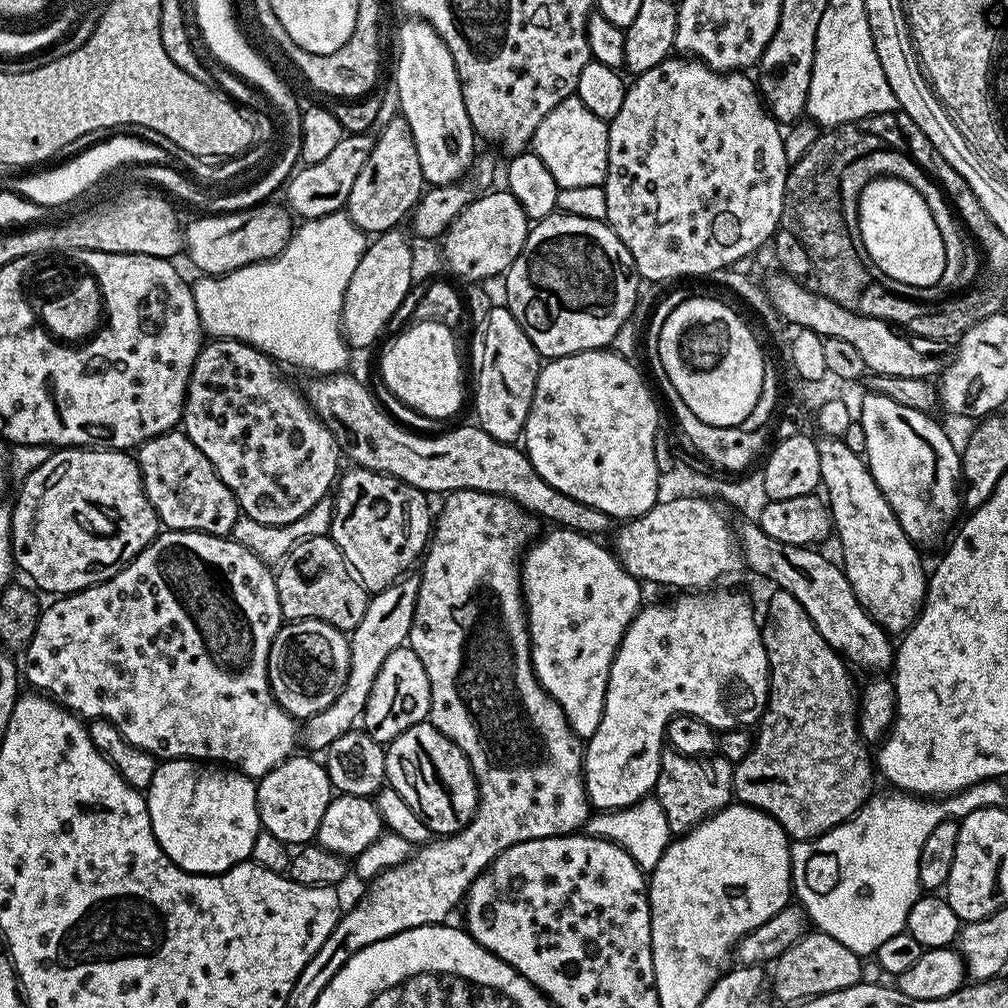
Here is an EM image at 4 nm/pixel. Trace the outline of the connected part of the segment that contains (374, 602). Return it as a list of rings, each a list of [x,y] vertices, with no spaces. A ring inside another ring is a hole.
[[[408,574],[390,586],[386,586],[386,590],[375,593],[369,599],[366,614],[362,614],[362,622],[358,622],[356,629],[350,633],[348,642],[350,670],[340,699],[332,702],[330,706],[326,706],[326,710],[303,721],[302,744],[313,748],[313,750],[308,750],[313,753],[323,753],[334,742],[338,742],[338,738],[342,738],[342,734],[353,731],[361,723],[364,707],[370,698],[370,690],[374,686],[374,678],[378,678],[378,670],[382,670],[382,662],[386,662],[386,658],[390,654],[394,654],[394,650],[403,648],[408,643],[419,589],[419,575]]]

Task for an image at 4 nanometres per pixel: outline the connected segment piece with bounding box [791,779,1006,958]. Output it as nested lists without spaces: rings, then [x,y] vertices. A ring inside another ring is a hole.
[[[999,779],[983,780],[971,784],[961,792],[947,798],[921,798],[899,790],[893,796],[880,796],[869,799],[868,803],[856,813],[855,817],[831,828],[826,834],[815,840],[797,840],[792,849],[792,887],[799,907],[812,920],[819,931],[830,934],[842,946],[846,946],[857,956],[864,958],[866,954],[875,953],[886,938],[894,938],[894,934],[905,931],[910,906],[914,906],[917,896],[921,895],[919,882],[919,856],[923,843],[929,837],[934,826],[949,818],[959,817],[979,808],[1005,807],[1004,788]]]

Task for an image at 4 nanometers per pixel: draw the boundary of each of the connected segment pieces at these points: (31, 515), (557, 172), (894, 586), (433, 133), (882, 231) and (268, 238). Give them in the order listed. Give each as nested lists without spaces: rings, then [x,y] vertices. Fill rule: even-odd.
[[[62,448],[53,451],[52,456],[46,458],[46,462],[42,462],[42,466],[33,468],[27,476],[23,477],[21,484],[24,485],[21,486],[20,493],[16,496],[16,505],[11,505],[10,508],[12,513],[12,558],[15,567],[19,571],[21,568],[33,580],[31,583],[41,593],[56,592],[52,594],[67,594],[69,592],[80,592],[83,588],[89,588],[114,578],[114,574],[121,572],[157,536],[162,528],[160,519],[156,516],[154,506],[149,502],[144,493],[144,483],[140,477],[140,466],[124,450],[115,448]]]
[[[577,97],[563,99],[538,124],[531,149],[542,159],[543,165],[553,174],[560,188],[602,186],[608,172],[609,134],[607,121],[591,114]]]
[[[821,435],[816,440],[820,459],[820,482],[826,497],[828,511],[832,514],[832,527],[835,535],[840,535],[840,556],[842,567],[858,602],[868,611],[869,616],[889,634],[903,634],[912,627],[913,622],[924,611],[924,599],[928,593],[929,573],[920,565],[917,545],[902,530],[890,502],[878,490],[878,482],[868,469],[868,462],[861,453],[850,450],[843,438]]]
[[[408,18],[405,19],[405,21],[405,24],[400,28],[400,53],[396,56],[396,100],[400,103],[398,112],[410,126],[410,134],[414,138],[414,146],[418,150],[418,163],[422,165],[422,174],[424,175],[425,181],[432,186],[454,184],[461,178],[469,175],[470,169],[478,155],[478,149],[476,149],[478,137],[476,131],[472,129],[470,114],[466,114],[466,102],[462,102],[462,86],[460,85],[460,79],[458,78],[458,70],[454,66],[454,58],[450,58],[450,50],[446,46],[446,42],[442,42],[442,38],[439,34],[437,34],[426,21],[417,20],[415,18]]]
[[[894,176],[870,181],[860,192],[858,222],[858,240],[863,255],[867,259],[869,256],[876,263],[877,270],[896,280],[897,285],[909,284],[928,290],[942,278],[946,266],[944,239],[934,222],[930,206],[914,186]]]
[[[260,202],[237,212],[205,214],[186,224],[183,229],[184,248],[197,273],[224,276],[247,264],[257,264],[260,260],[277,256],[288,245],[294,231],[294,220],[283,207],[280,209],[278,205],[270,203]]]

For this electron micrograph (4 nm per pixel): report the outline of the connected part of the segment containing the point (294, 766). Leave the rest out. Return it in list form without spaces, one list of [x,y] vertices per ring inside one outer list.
[[[311,755],[308,756],[289,756],[265,776],[259,777],[256,785],[257,812],[263,831],[274,834],[274,838],[289,846],[303,846],[315,841],[322,814],[334,797],[327,767],[321,761],[319,764],[318,761],[311,760],[316,759]]]

